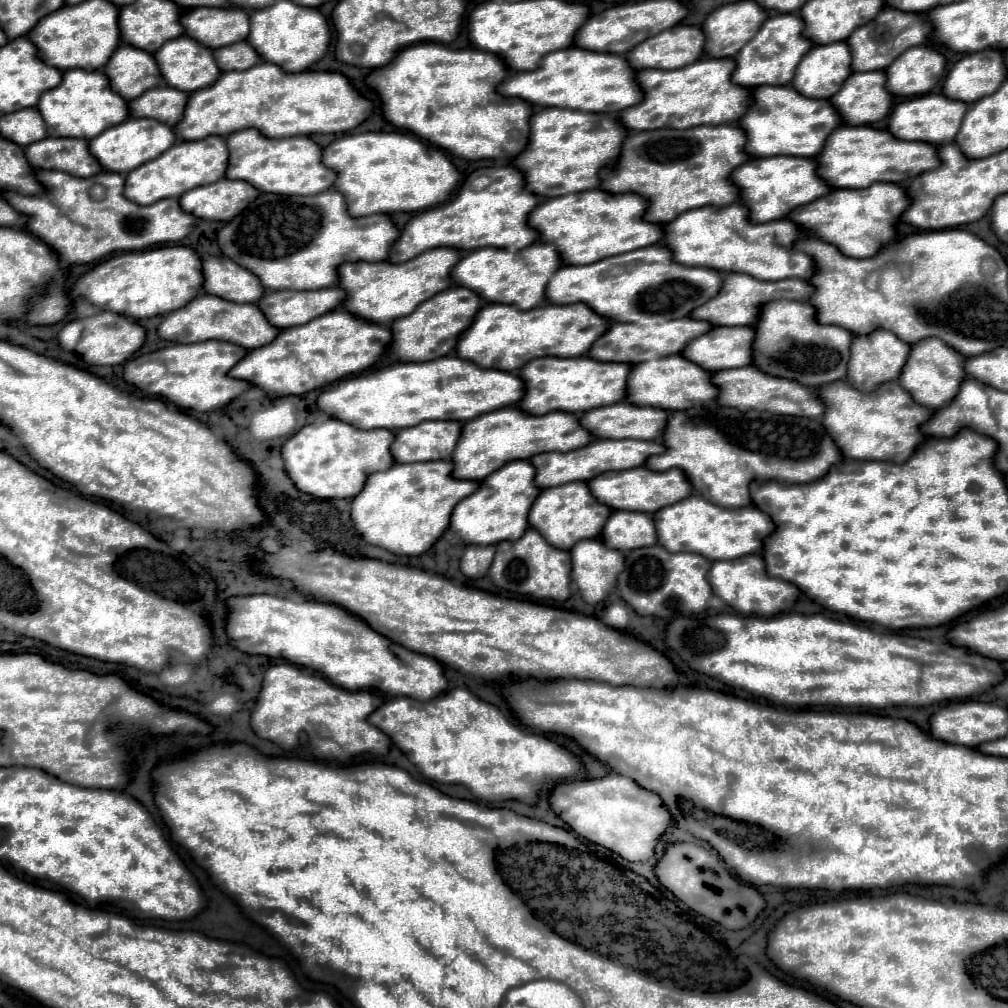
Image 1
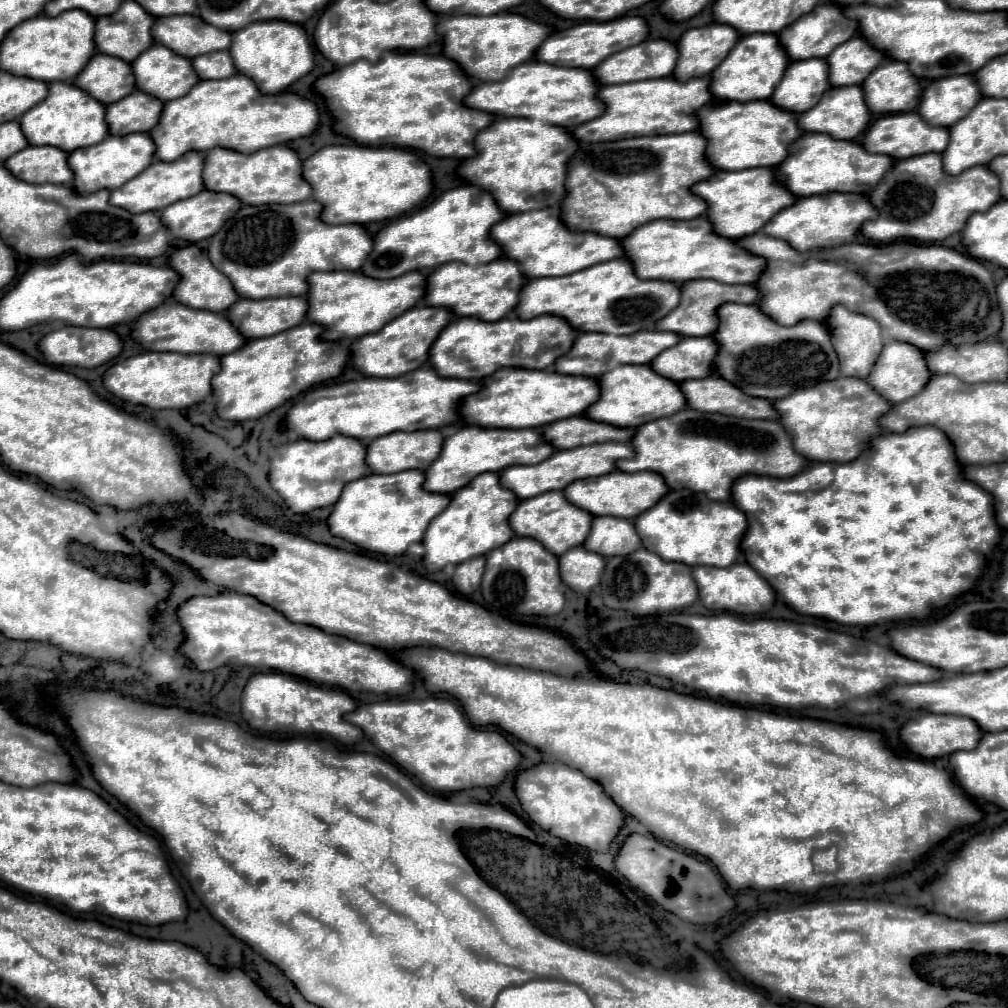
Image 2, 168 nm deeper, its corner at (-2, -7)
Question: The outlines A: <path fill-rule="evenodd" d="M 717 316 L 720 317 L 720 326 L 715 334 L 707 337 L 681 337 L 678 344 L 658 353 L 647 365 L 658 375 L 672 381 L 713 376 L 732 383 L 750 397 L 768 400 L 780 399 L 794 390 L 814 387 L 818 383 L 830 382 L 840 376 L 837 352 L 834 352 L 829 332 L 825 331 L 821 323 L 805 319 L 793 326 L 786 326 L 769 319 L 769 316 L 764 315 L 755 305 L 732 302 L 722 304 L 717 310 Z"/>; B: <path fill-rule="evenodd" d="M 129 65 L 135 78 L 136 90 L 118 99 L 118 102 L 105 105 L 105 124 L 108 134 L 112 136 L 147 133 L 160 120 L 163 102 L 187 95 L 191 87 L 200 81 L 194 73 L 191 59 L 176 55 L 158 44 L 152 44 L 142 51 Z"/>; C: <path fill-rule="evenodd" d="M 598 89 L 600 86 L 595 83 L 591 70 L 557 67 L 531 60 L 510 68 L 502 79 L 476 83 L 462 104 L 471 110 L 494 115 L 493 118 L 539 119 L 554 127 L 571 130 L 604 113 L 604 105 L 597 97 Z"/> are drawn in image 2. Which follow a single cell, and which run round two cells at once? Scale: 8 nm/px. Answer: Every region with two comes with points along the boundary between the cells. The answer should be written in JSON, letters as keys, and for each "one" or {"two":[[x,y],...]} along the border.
{"A":{"two":[[708,337],[713,340],[716,346],[716,353],[709,364],[711,375]]},"B":{"two":[[136,90],[141,90],[163,101]]},"C":"one"}

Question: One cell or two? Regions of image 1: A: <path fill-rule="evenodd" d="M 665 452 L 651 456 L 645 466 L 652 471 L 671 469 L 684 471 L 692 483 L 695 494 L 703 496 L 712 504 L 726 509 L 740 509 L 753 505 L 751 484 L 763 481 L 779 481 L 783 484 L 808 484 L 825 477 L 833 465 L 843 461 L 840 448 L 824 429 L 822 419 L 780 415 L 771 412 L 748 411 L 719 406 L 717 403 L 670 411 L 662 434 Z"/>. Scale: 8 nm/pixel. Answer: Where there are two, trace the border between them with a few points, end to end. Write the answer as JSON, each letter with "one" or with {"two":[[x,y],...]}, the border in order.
{"A":"one"}

